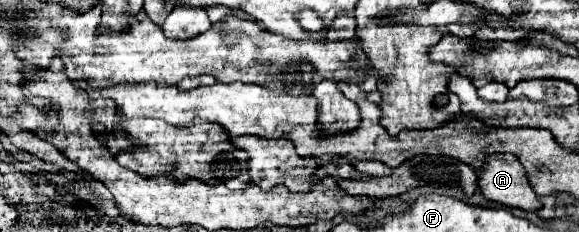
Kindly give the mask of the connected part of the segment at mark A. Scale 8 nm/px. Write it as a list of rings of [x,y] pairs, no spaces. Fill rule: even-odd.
[[[510,153],[490,155],[486,159],[478,177],[478,187],[488,201],[506,207],[518,207],[526,211],[536,211],[542,207],[528,183],[522,163],[518,163],[518,157]]]

